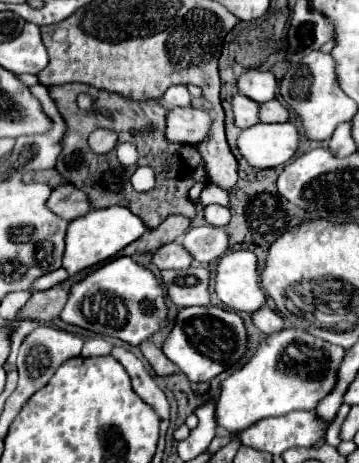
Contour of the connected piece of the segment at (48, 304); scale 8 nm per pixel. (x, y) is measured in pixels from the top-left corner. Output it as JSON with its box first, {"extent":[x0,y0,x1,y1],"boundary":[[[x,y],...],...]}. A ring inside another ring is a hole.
{"extent":[21,272,85,324],"boundary":[[[85,272],[77,274],[77,276],[71,276],[69,280],[57,284],[57,286],[53,286],[49,290],[33,292],[31,300],[25,304],[25,308],[21,312],[21,320],[41,320],[41,322],[49,324],[63,310],[63,306],[67,302],[65,298],[69,296],[71,286],[77,284],[83,278],[85,278]]]}

